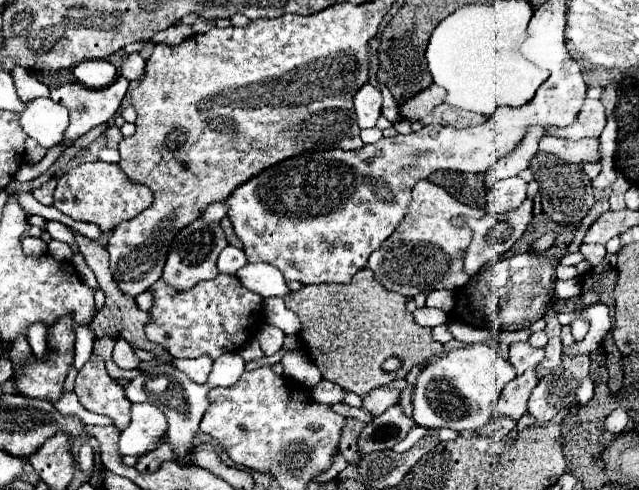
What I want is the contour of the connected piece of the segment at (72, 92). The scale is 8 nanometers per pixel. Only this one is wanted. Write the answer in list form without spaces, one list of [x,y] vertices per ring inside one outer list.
[[[118,77],[118,79],[116,79],[112,85],[108,85],[106,89],[88,89],[88,91],[86,91],[86,85],[82,85],[82,83],[78,83],[78,81],[76,81],[76,83],[62,85],[62,87],[52,87],[52,89],[50,89],[50,99],[70,109],[70,125],[68,125],[68,129],[66,129],[66,133],[64,133],[64,137],[62,137],[62,141],[60,141],[60,145],[70,147],[78,137],[82,137],[84,133],[88,133],[92,127],[102,125],[102,123],[108,123],[110,119],[114,119],[114,115],[118,113],[120,103],[122,103],[122,99],[124,99],[124,95],[126,95],[126,91],[128,91],[128,85],[130,85],[130,81],[128,81],[126,77]]]

